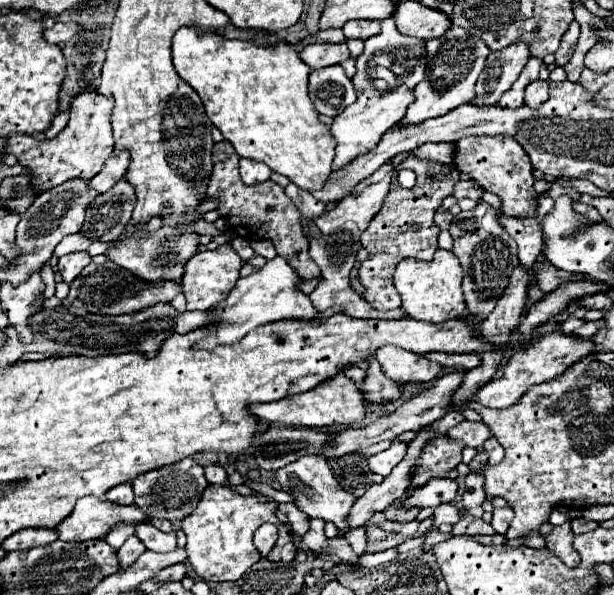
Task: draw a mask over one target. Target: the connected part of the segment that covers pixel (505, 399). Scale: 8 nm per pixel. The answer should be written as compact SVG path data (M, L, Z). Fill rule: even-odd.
M553 332L553 334L545 334L535 338L529 346L521 348L519 352L515 352L511 356L511 360L507 362L507 372L503 370L501 378L493 378L491 382L487 382L479 394L475 394L477 402L489 406L489 408L505 408L511 406L513 402L517 402L529 388L533 388L535 384L553 380L557 376L561 376L569 366L573 366L575 362L579 362L583 356L591 354L595 350L595 342L593 338L581 338L575 334L563 334L563 332Z

